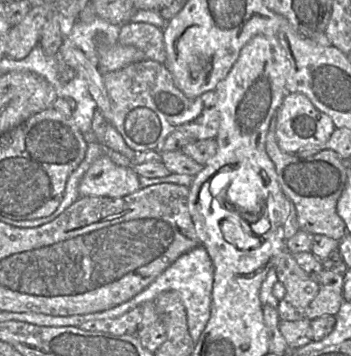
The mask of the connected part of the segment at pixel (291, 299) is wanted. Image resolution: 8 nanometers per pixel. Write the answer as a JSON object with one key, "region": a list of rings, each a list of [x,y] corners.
{"region":[[[284,249],[276,264],[275,272],[278,281],[286,290],[285,296],[276,307],[280,320],[298,321],[305,317],[311,301],[317,295],[320,285],[309,278],[301,269],[293,254]]]}

